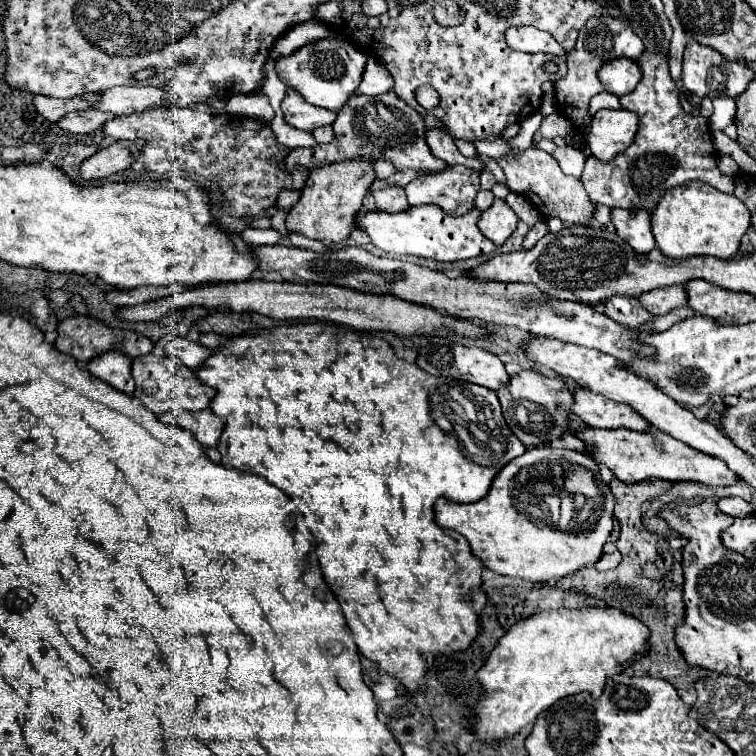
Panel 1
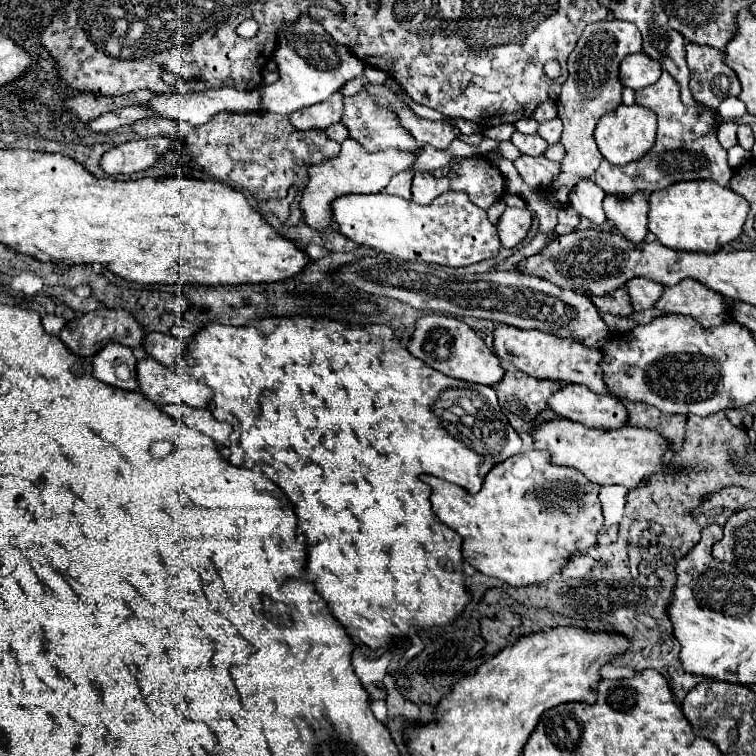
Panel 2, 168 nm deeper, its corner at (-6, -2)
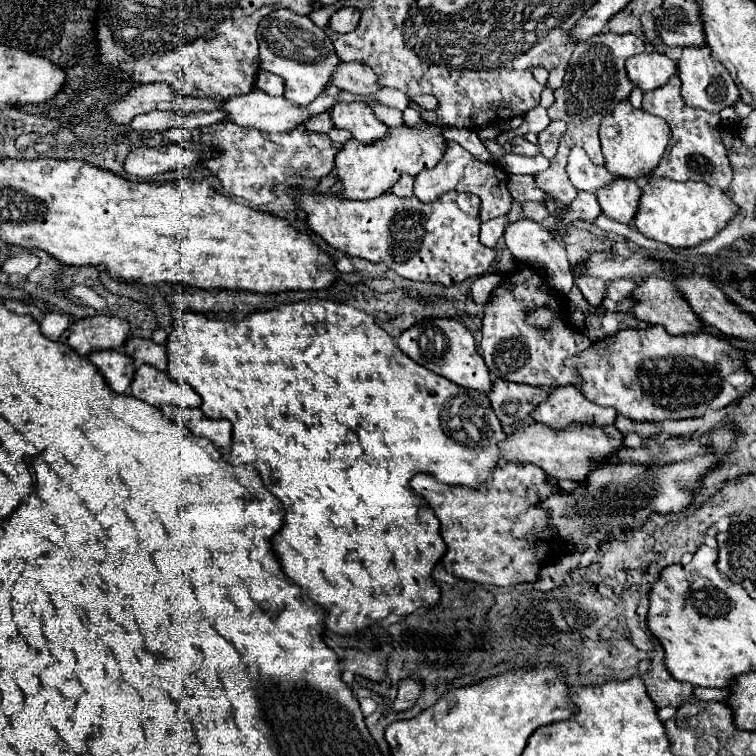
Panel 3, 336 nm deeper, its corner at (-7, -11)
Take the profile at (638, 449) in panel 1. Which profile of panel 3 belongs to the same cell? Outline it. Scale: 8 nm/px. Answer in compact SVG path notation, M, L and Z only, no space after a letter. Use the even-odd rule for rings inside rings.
M544 424L520 426L506 440L498 442L500 460L502 462L520 462L520 464L536 464L548 476L556 480L580 482L586 478L596 464L604 462L616 450L624 448L622 434L616 426L590 426L590 424L570 424L562 430L554 430Z

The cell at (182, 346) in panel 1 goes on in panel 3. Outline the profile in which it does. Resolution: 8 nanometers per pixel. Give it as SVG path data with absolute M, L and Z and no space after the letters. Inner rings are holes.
M128 338L124 344L124 352L132 356L140 364L150 364L154 368L168 368L168 352L162 344L154 344L148 338Z

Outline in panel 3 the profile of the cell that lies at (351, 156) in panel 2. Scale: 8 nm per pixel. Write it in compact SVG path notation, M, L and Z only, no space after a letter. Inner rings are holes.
M402 124L398 128L390 128L388 136L382 140L374 140L364 144L356 138L350 138L344 148L336 156L336 174L338 182L342 182L342 196L344 198L360 198L370 196L376 198L396 184L402 172L416 176L426 168L434 168L448 148L446 138L442 136L440 126L408 126Z

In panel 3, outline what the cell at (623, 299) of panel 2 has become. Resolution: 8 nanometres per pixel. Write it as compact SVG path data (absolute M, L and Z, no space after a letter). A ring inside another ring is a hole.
M576 274L574 276L576 286L580 288L582 296L592 304L592 306L602 306L602 298L604 298L604 280L590 276L590 274Z

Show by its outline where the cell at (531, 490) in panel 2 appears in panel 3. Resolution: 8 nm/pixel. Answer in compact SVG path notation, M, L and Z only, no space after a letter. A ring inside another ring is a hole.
M506 464L504 468L496 468L490 478L490 488L480 484L476 490L468 486L448 486L438 482L430 474L414 474L410 486L416 494L420 494L428 506L434 510L436 518L440 520L440 534L446 542L446 554L440 558L440 564L446 572L454 574L456 578L470 580L476 584L494 584L494 586L514 586L522 582L536 582L538 570L546 565L554 556L552 545L536 543L536 533L544 531L548 520L548 512L536 508L536 504L548 498L560 486L554 486L540 468L532 464Z

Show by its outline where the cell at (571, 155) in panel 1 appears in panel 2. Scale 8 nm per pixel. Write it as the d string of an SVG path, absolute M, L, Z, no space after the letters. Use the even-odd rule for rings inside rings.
M515 131L513 137L511 137L511 143L525 155L531 155L531 157L539 157L545 153L547 149L547 141L539 135L525 135L525 133L519 133Z

